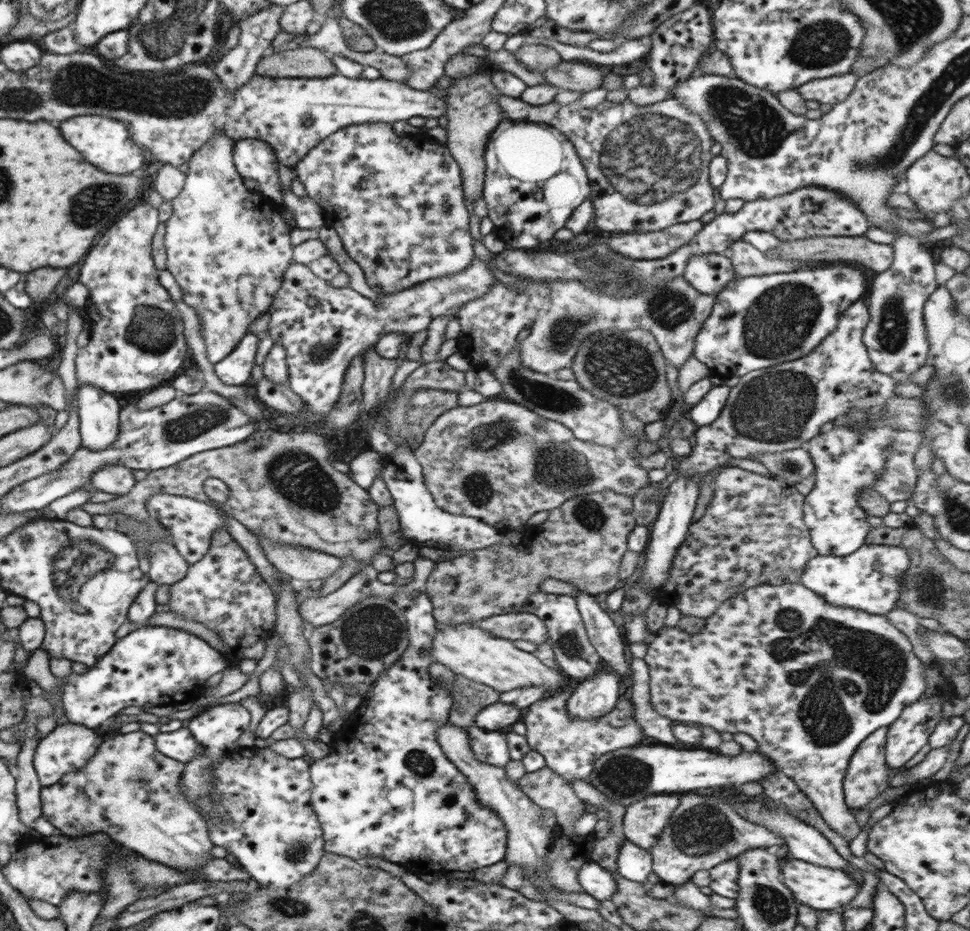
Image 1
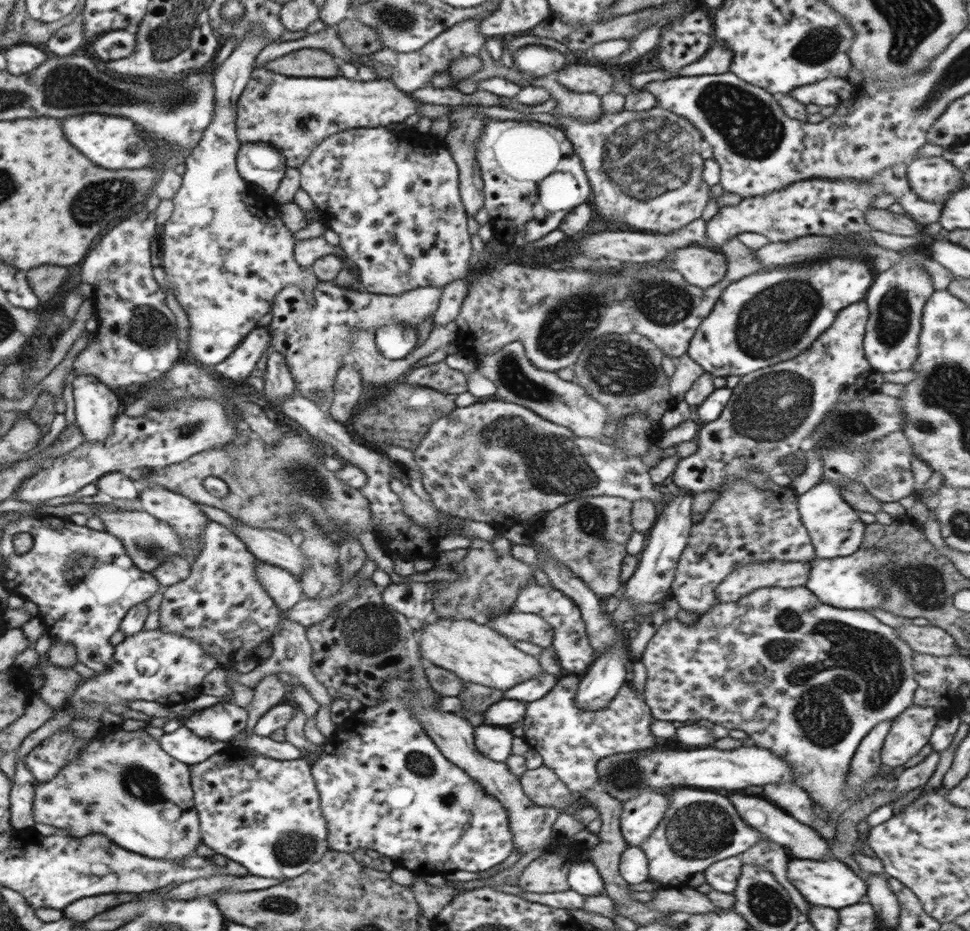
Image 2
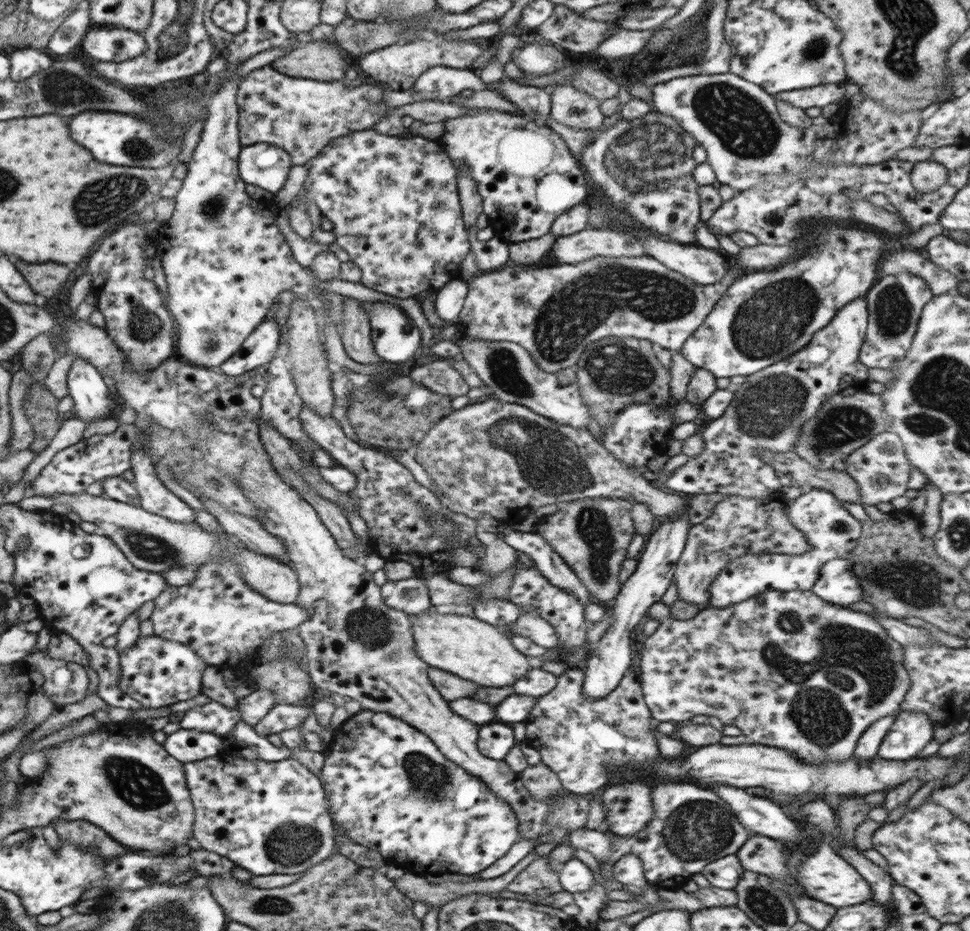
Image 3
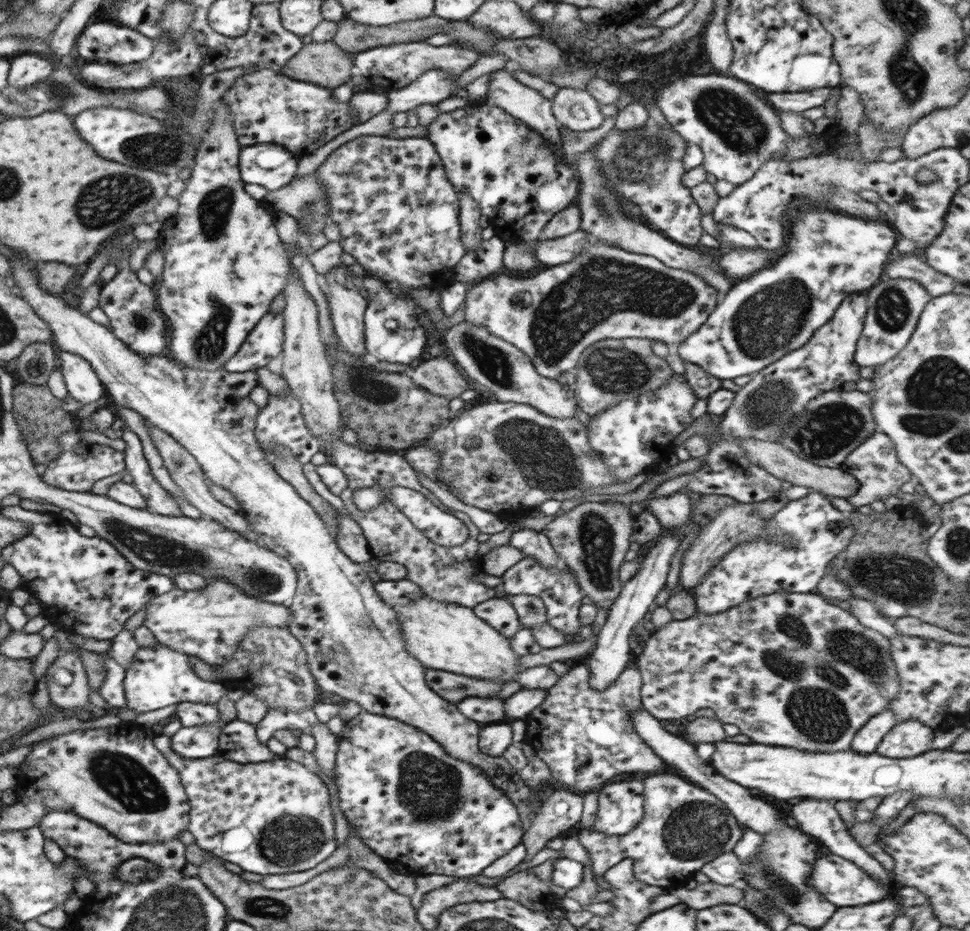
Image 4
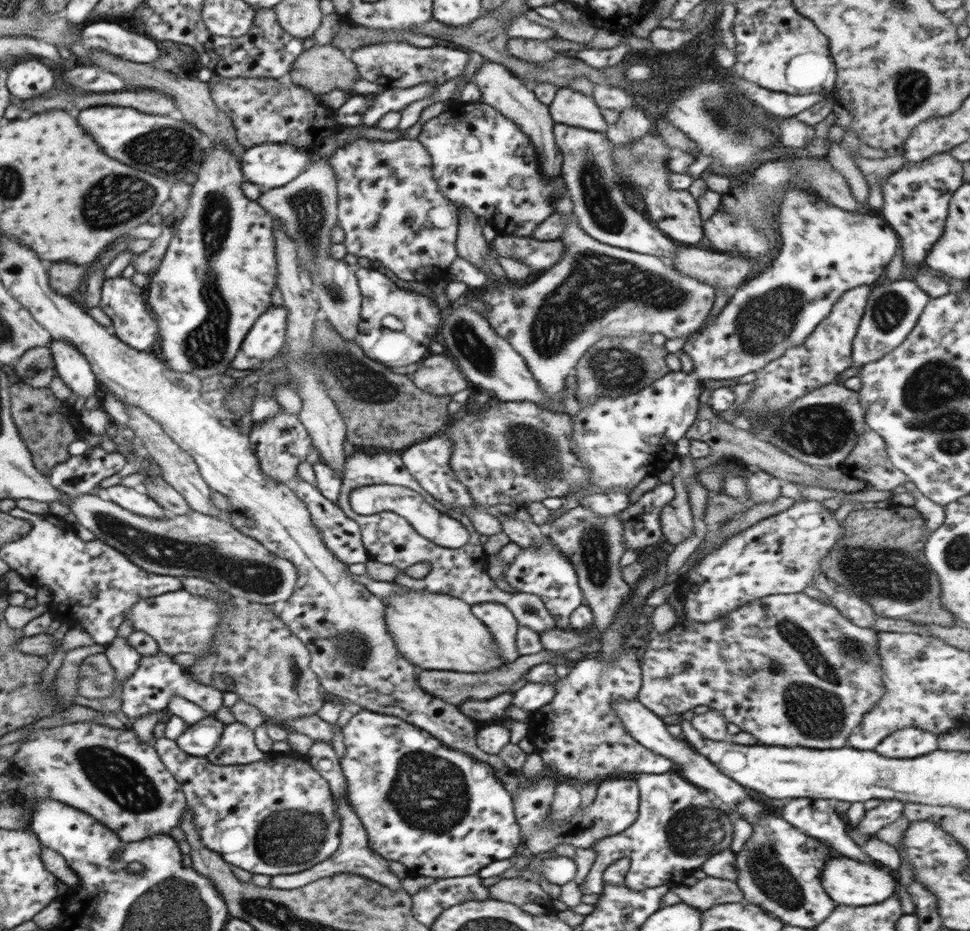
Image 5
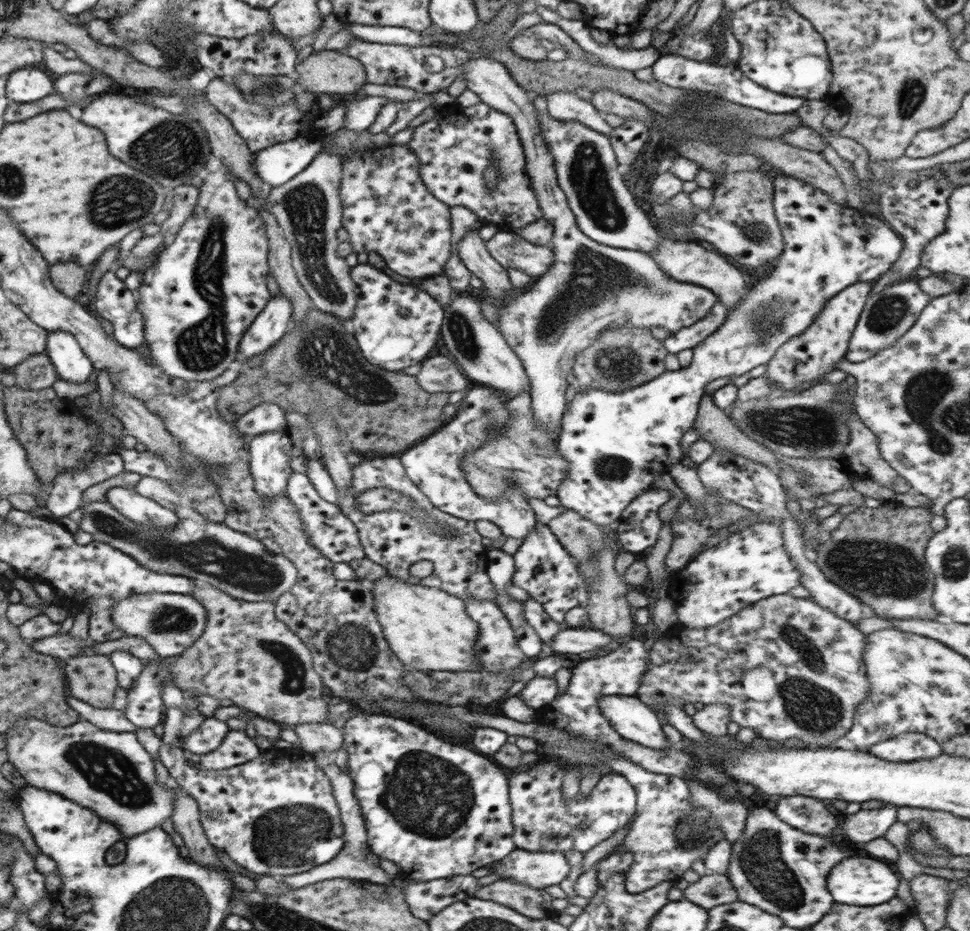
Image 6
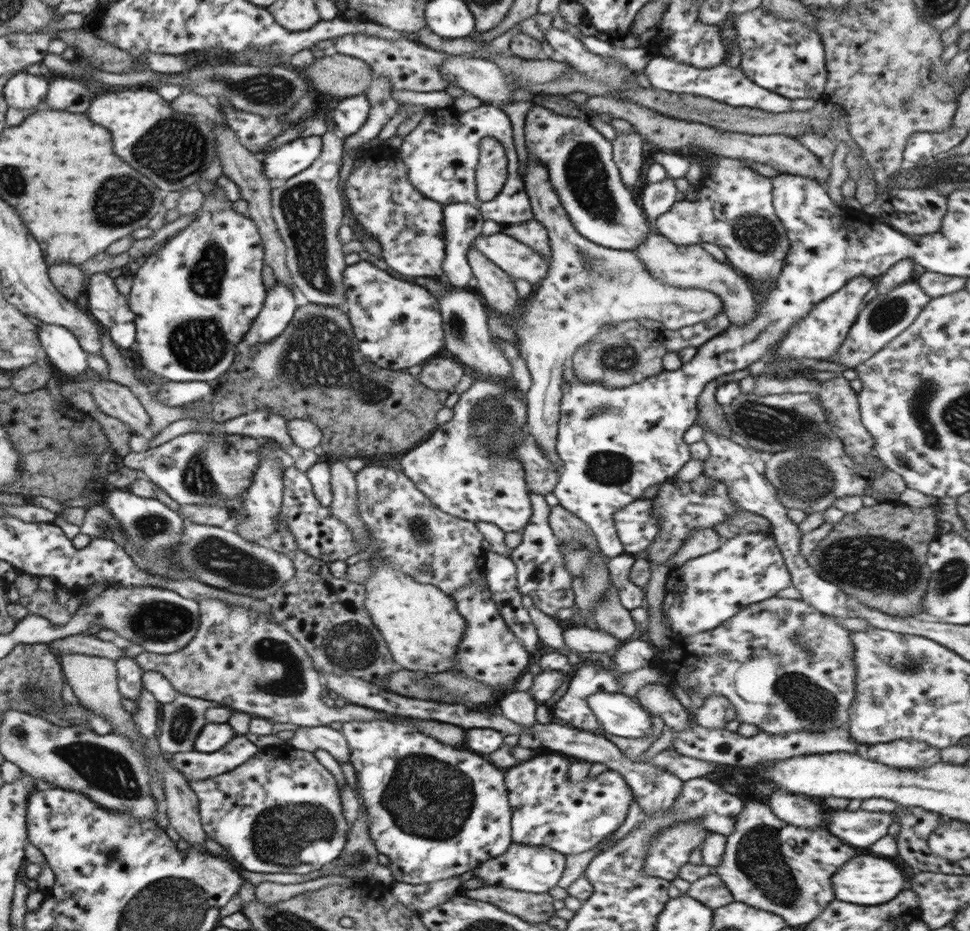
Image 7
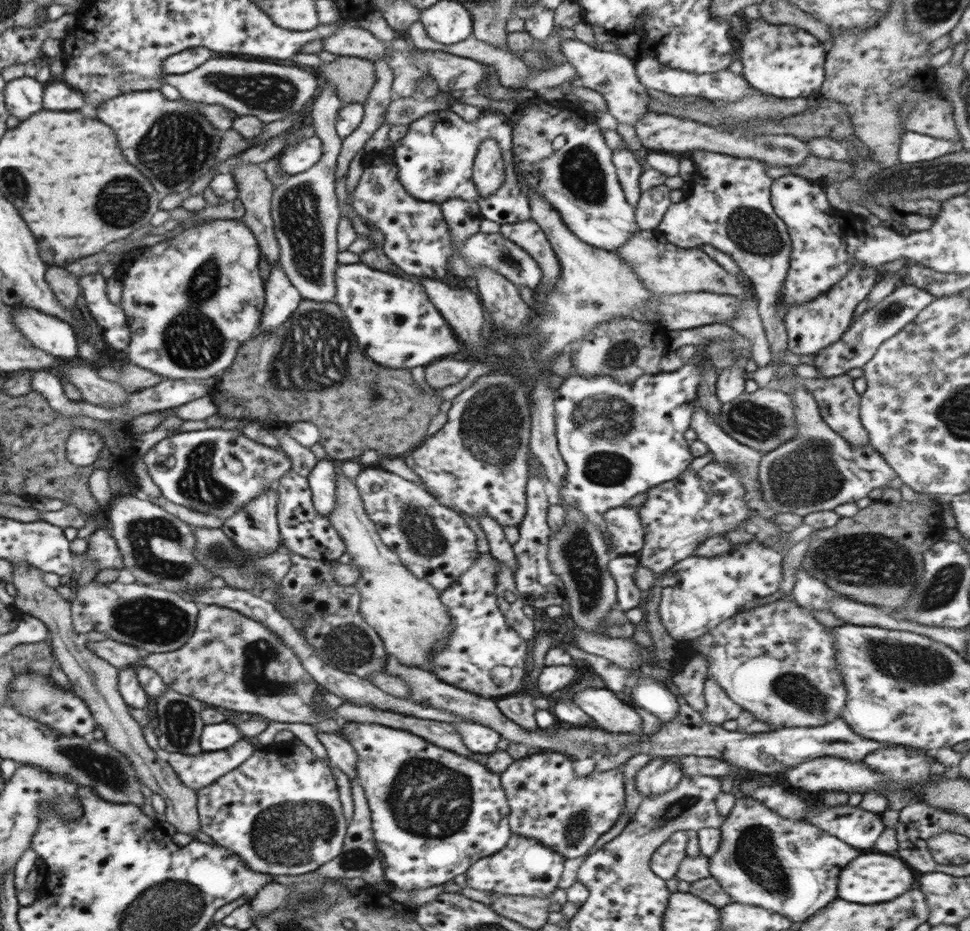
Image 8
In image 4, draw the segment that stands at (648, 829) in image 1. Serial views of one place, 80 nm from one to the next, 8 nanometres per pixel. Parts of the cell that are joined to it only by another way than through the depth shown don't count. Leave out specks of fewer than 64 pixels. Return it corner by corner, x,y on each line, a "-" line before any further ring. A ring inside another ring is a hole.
618,781
606,783
598,789
598,811
594,826
589,830
595,830
608,835
626,835
642,820
644,816
643,781

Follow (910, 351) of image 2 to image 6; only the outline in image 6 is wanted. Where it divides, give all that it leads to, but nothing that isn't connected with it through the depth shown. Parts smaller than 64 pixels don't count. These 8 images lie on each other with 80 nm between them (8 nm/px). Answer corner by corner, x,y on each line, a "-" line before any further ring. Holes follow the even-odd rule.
916,278
899,280
885,286
878,293
870,293
850,337
845,359
853,363
862,362
891,347
916,322
931,299
932,296
920,288

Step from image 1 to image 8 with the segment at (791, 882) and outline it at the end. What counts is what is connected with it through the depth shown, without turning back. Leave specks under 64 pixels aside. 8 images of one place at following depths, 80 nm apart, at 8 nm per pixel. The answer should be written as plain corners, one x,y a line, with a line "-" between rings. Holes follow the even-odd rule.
862,854
856,860
852,860
848,866
844,867
838,878
838,894
840,898
848,902
858,902
858,904
878,904
878,902
888,902
904,892
908,892
914,886
914,872
898,858
886,856
886,854

